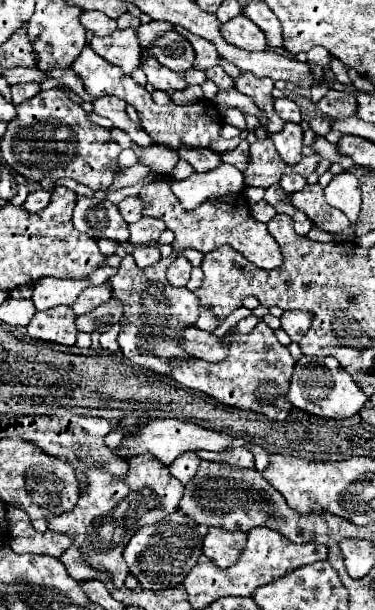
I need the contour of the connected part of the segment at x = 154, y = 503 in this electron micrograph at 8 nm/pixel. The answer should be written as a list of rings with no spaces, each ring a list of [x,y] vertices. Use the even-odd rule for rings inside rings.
[[[137,455],[129,459],[129,475],[125,479],[113,479],[101,467],[93,465],[87,469],[89,483],[81,491],[79,503],[73,511],[61,513],[47,519],[49,531],[71,535],[73,545],[81,551],[85,563],[97,571],[109,573],[115,587],[123,587],[127,567],[123,561],[125,543],[149,523],[159,523],[173,511],[177,511],[179,499],[183,497],[183,483],[169,475],[167,467],[153,455]]]

